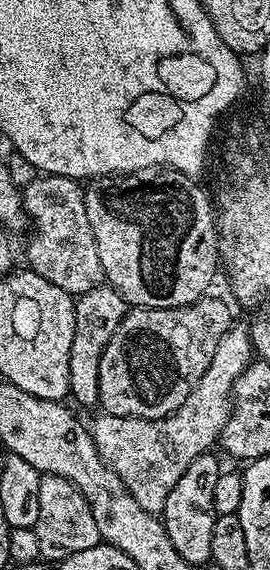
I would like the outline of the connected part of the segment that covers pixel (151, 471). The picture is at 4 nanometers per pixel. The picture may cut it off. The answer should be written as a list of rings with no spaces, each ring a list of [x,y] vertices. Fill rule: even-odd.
[[[234,324],[223,340],[219,340],[219,348],[215,348],[215,356],[211,356],[207,372],[199,384],[191,388],[191,396],[183,400],[175,413],[166,418],[128,418],[101,412],[91,422],[91,433],[95,448],[99,448],[99,456],[103,456],[119,480],[123,480],[127,492],[135,496],[135,504],[139,504],[139,508],[148,514],[160,515],[171,488],[175,488],[179,476],[187,472],[191,460],[218,445],[229,413],[233,410],[233,382],[254,358],[253,339],[248,329],[244,325]]]

